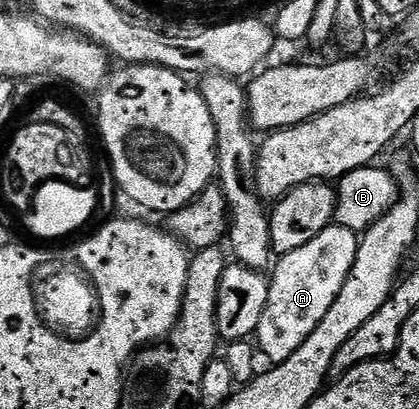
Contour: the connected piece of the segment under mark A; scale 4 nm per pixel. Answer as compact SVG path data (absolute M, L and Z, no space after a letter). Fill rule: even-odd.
M331 225L325 227L308 245L300 249L292 249L288 254L281 256L273 264L272 274L269 276L270 292L268 293L268 305L264 305L264 317L260 317L260 325L256 332L256 347L263 356L270 358L271 364L283 363L304 345L304 341L324 321L324 313L332 309L332 301L340 297L340 289L344 289L344 281L352 273L352 265L356 261L359 236L347 227Z

